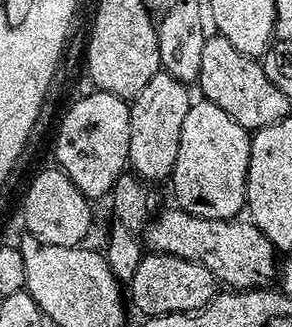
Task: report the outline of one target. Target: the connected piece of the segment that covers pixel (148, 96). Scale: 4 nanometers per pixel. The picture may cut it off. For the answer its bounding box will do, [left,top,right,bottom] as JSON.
[128,71,192,183]

